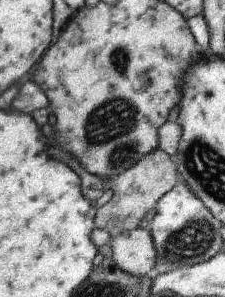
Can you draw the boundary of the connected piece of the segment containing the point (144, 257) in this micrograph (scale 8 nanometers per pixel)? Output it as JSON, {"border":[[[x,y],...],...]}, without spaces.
{"border":[[[147,228],[122,231],[112,238],[115,265],[135,277],[153,275],[157,257],[155,244]]]}

